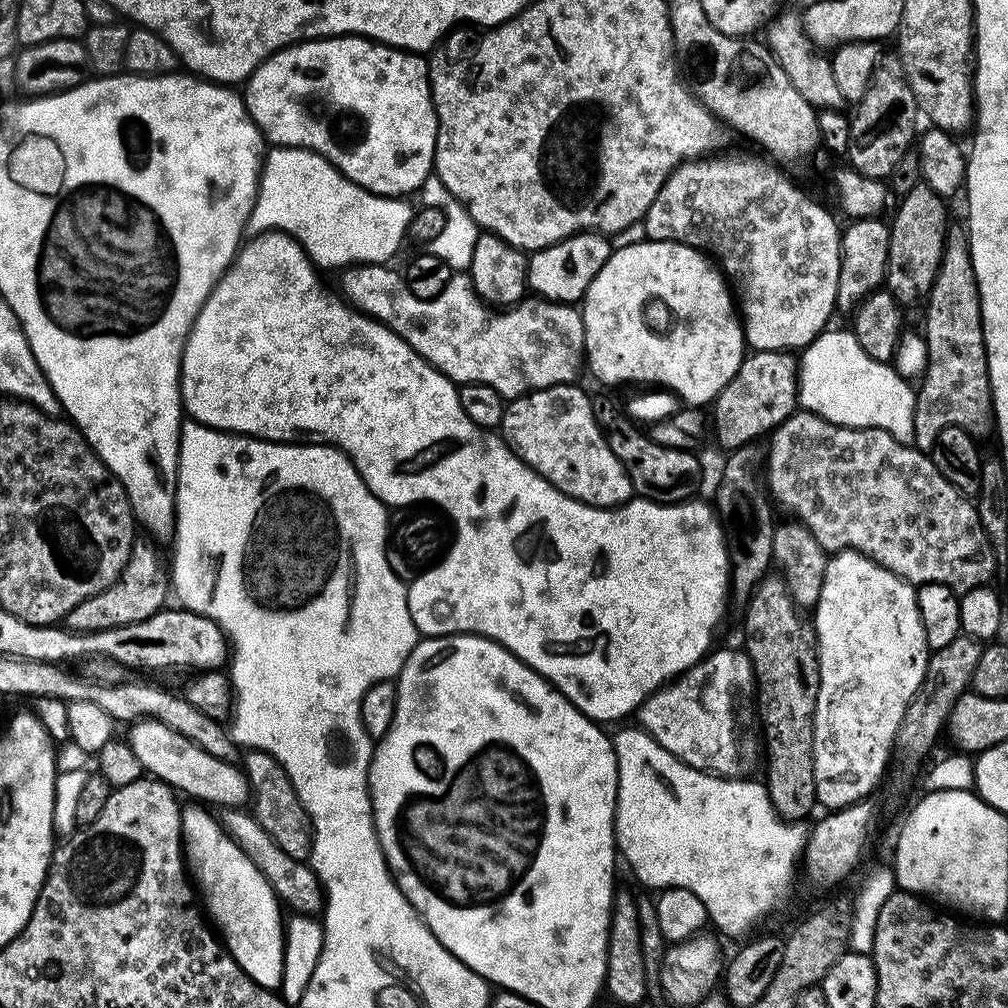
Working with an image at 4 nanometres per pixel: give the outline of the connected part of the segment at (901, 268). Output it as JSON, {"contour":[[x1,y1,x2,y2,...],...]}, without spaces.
{"contour":[[921,182,910,193,901,197,889,228,890,250,887,256,887,289,899,303,913,303,919,295,927,295,932,288,933,278,940,268,941,254,944,253,944,239,947,236,945,199,938,195,929,184]]}

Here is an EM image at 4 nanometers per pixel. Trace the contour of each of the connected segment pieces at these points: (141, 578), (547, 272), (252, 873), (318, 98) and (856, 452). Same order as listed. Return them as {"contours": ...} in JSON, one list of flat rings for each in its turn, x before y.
{"contours":[[[152,548,135,549,132,559,124,568,119,580,113,582,102,593,86,598,80,605,70,610,66,624,73,632,91,633,110,631,114,628,128,627,150,618,155,612,161,611,170,596,170,572,160,561,160,556]],[[580,232,562,242,551,244,531,253,528,259,527,287,541,299,560,303,577,303,584,296,585,289,609,260,614,248,603,233]],[[185,807,183,809,182,847,184,849,187,871,198,889,199,895,202,897,203,907,206,909,211,923,218,929,226,951,235,958,241,970,258,986,273,990,279,989,284,978,286,937,285,921,280,921,281,901,262,870,252,861,251,857,244,853,242,846,232,839,223,823,217,817,215,820,207,812,207,810,209,811,207,807,196,807,200,808]],[[326,36,319,40,306,40,289,44,288,47,275,52,259,64,246,81,246,103,252,120,273,145,286,148,307,148,329,160,343,176,352,180,360,188,373,192,375,196,407,197,407,192,420,188,427,176,433,175,434,150,438,134,436,107,432,101,432,83,428,81,429,61,423,55,405,52,402,48,391,48,389,44,378,44,366,36]],[[797,410,783,420,771,433,772,441,766,444,766,488,771,499,780,504,789,512,789,517,795,518,804,524,818,538,825,552,835,554,848,549,856,549,869,559,876,561,884,568,888,568,894,575,904,581,919,586,922,584,945,584,957,593,963,594,972,588,982,587,989,583,988,579,996,572,996,549,993,547,982,530,982,522,976,513,976,504,969,497,954,487,940,472,936,461,927,452,920,452,912,444,898,442,898,438,891,436,881,428,851,428,842,424,835,424,819,416,817,412]]]}

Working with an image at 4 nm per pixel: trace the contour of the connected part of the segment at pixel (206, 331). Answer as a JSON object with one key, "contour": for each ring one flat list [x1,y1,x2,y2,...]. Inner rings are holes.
{"contour":[[262,232,253,235,251,239,252,241,250,241,249,244,247,241,247,243,237,251,236,258,232,261,232,265,229,266,228,271,221,276,216,287,212,289,212,292,208,296,208,300,204,303,203,308,200,309,200,313,196,315,196,324,198,326,194,326,190,329,188,332,188,339,184,341,184,355,180,361,180,398,182,407,185,413,187,413,195,423,205,424,208,428,214,428,222,432,243,434,249,437,256,437,262,441,315,442,317,444,335,445,351,457,357,470,360,472,361,478,364,480,364,484,385,506,392,506,392,504,416,504,419,500,429,500,430,503,437,504,442,511,448,512,449,518,452,519,453,526,456,527,456,537,454,537,453,540,451,537,450,547,443,553,442,559,439,562,433,563,431,566,423,569,423,571,407,585,408,609,412,615,412,621,414,622,417,633,423,634,428,638,434,636,451,636,453,634,475,634,477,636,486,636,490,640,495,640,496,643,502,645,503,648,508,648,512,651,523,664,529,664,529,666,531,666,539,676,543,676,549,684,559,688,563,696,565,696,582,715,588,716,590,719,597,722,605,722,604,720,620,720,623,716,630,715,631,712,633,715,648,696,652,696,669,682,675,681,677,678,683,676,689,668,692,668,708,655,710,649,713,647,712,635,715,634,716,627,719,626,720,619,724,616,724,599,727,601,730,596,730,561,728,559,726,528,722,523,721,517,714,511,711,503,703,504,700,498,693,498,679,504,659,504,656,500,633,498,629,500,628,503,621,504,618,508,595,508,589,504,581,504,579,500,575,500,572,496,568,496,564,492,559,492,550,481,546,478,542,478,535,470,529,468,495,431,487,428,479,428,478,425,468,417,466,410,462,410,462,402,460,401,457,385,449,380,447,376,442,375,432,364,427,364,402,337,398,334,394,334,394,330,390,330,384,324,379,324,377,320,373,320,371,316,366,316,362,312,357,312,351,304,341,299,335,291,333,291,334,293,327,292,327,290,320,285,319,278,316,277,316,275,318,275,316,265,308,259,308,253,305,252,303,246,299,244,295,238,287,236,284,232]]}

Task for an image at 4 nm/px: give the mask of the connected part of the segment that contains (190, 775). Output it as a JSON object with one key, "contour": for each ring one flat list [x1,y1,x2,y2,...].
{"contour":[[142,719,130,729,132,730,128,736,128,743,142,757,143,766,149,775,209,805,218,804,228,810,240,810,247,805,244,803,248,800,250,783,243,767,206,753,195,741,161,720]]}

